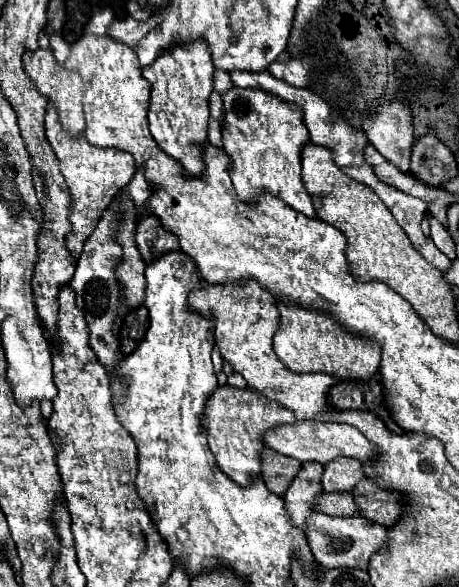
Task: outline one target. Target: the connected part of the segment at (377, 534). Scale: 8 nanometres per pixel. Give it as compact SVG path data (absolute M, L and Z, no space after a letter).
M313 512L307 520L307 530L305 530L309 548L315 556L315 560L325 566L325 568L361 568L367 570L369 558L373 552L383 548L387 528L371 522L363 516L349 516L349 518L333 518L321 512Z

